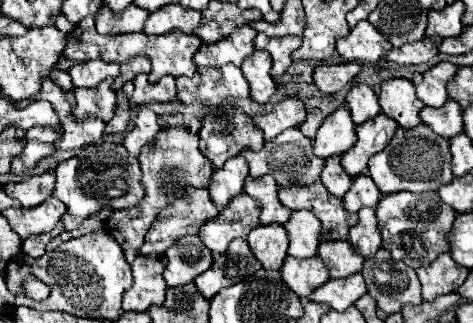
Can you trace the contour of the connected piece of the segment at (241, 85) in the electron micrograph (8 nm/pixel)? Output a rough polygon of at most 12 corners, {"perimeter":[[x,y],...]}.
{"perimeter":[[199,68],[177,78],[183,104],[217,108],[249,98],[241,68]]}

